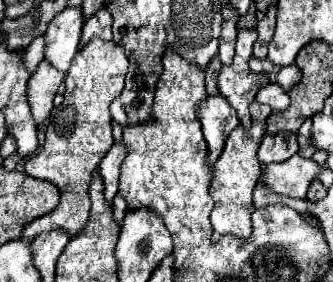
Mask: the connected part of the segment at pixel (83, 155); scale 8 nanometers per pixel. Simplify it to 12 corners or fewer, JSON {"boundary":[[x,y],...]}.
{"boundary":[[93,38],[73,58],[45,144],[23,166],[55,184],[23,242],[89,218],[87,190],[113,146],[109,104],[129,60]]}

